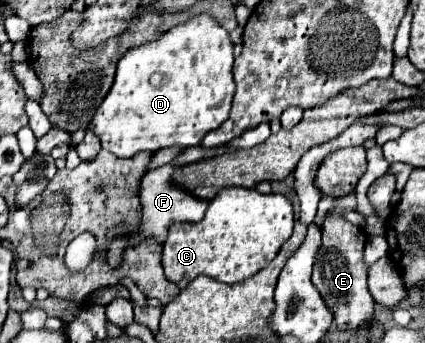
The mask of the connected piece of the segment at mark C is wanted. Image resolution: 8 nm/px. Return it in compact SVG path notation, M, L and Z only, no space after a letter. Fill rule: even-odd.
M226 187L212 201L200 223L174 223L162 251L166 279L184 289L198 275L208 275L224 283L252 277L266 267L282 243L292 235L292 203L280 193L262 195L256 189Z

